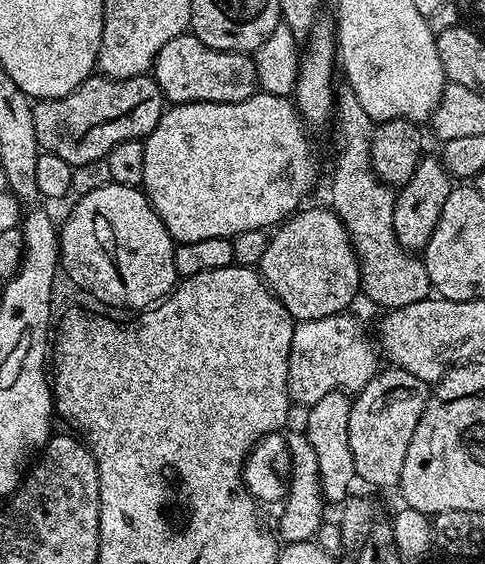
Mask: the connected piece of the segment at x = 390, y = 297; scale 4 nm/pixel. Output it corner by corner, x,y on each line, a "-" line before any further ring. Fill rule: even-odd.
348,87
337,90
336,113
337,116
338,113
342,116
342,138
338,141
338,166
334,169
334,182
330,185
330,197
334,200
332,208
344,223
354,248
354,254
358,256
358,266
362,276
361,292
364,297
366,293
368,300
375,301
378,305
386,305
382,307
397,307
425,301
432,293
425,260
400,247
392,227
395,190
389,185
382,184
377,175
370,170
370,135
374,131
375,122
371,121
364,107
360,107
360,99
356,99
356,95

